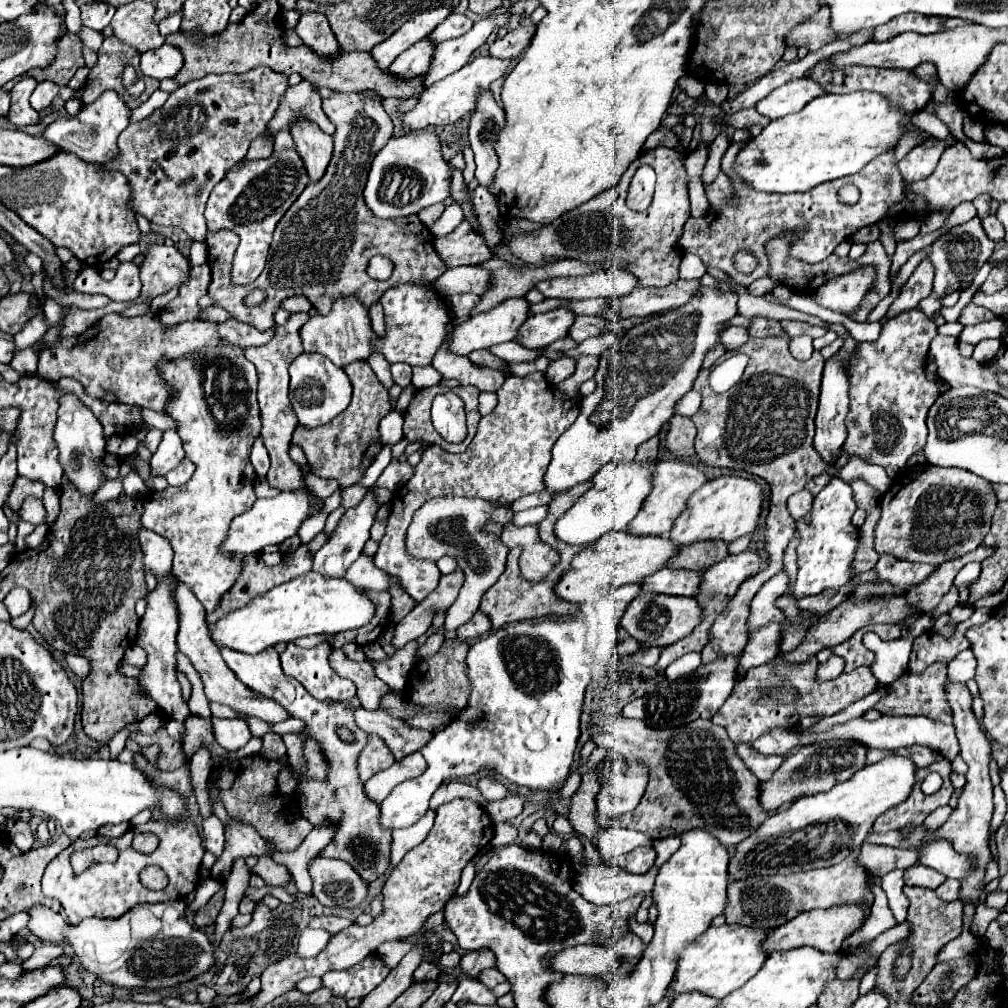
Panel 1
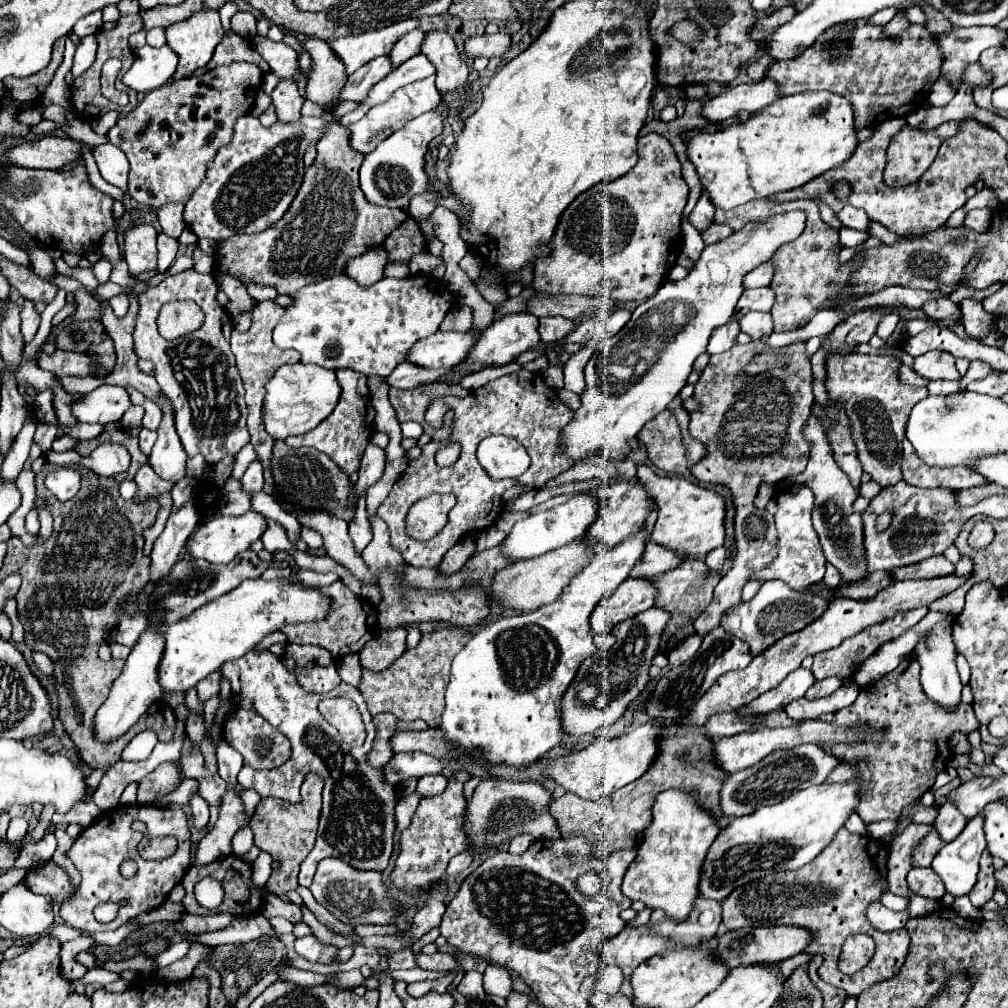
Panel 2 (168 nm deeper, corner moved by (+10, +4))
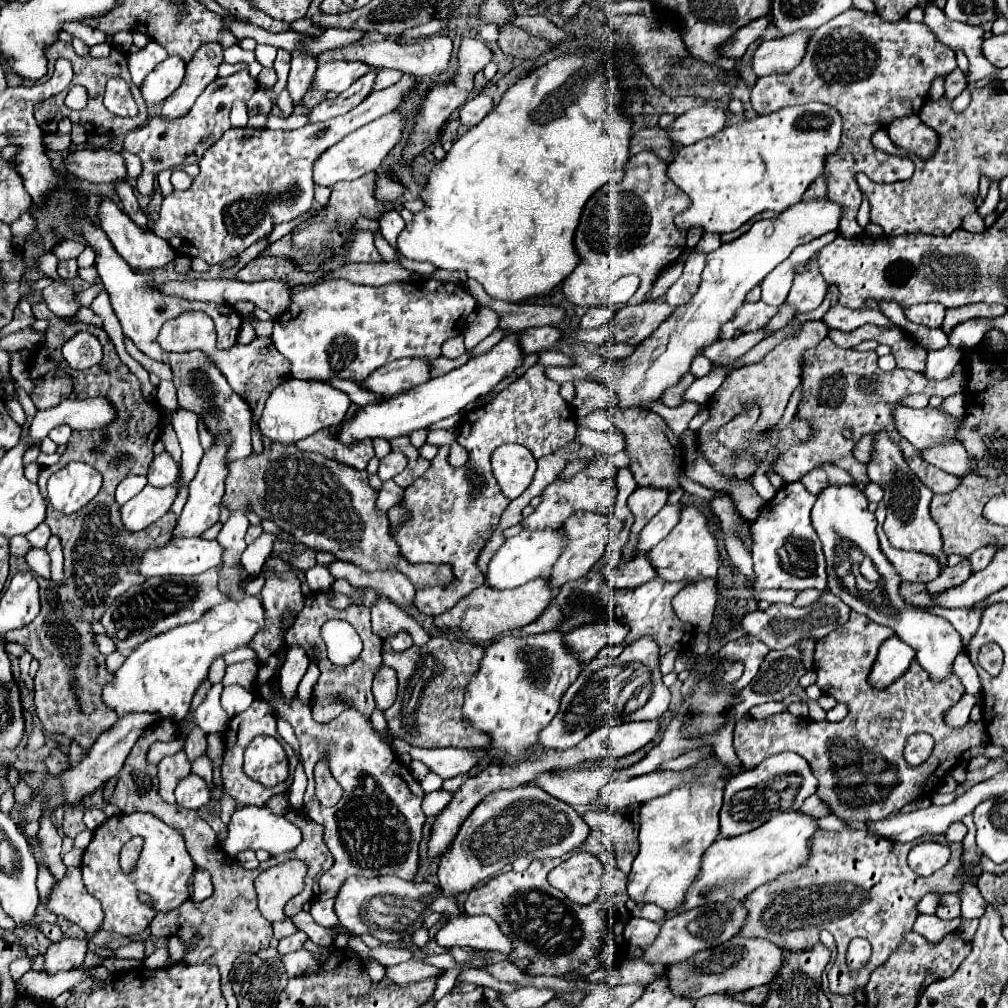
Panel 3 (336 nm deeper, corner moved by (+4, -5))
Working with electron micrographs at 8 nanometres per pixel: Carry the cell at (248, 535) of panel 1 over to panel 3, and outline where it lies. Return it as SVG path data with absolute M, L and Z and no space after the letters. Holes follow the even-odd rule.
M174 539L164 549L146 551L140 573L146 577L154 575L200 575L210 567L220 565L224 547L216 539Z

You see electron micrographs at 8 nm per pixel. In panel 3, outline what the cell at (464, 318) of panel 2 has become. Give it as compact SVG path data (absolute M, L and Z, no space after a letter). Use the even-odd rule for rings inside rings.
M458 333L456 337L450 337L448 341L444 341L444 345L442 345L442 355L454 359L454 357L460 357L460 355L464 353L464 349L466 349L466 347L464 347L464 335Z

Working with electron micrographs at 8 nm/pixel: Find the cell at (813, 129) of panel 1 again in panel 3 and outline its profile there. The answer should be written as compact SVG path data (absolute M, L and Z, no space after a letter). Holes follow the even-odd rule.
M806 103L728 125L714 137L682 147L668 165L668 177L692 199L692 207L676 217L676 225L684 231L702 227L728 233L766 209L782 213L800 203L808 185L824 175L826 157L836 153L840 133L842 117L836 109Z

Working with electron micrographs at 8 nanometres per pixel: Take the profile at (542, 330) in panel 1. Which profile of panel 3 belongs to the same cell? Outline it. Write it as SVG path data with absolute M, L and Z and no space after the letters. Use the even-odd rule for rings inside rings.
M506 333L506 337L498 345L494 345L488 353L472 357L466 365L452 369L446 375L434 377L418 387L412 387L396 397L386 397L384 401L362 407L362 411L354 419L340 425L338 437L344 443L352 443L366 437L392 439L398 435L410 435L416 429L428 429L432 423L460 413L468 403L492 391L502 379L510 377L518 367L522 367L524 357L526 355L520 353L520 345L516 345L516 333Z

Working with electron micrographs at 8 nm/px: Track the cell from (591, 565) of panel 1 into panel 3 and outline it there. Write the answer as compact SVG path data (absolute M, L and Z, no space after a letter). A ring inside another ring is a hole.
M538 577L518 589L492 589L490 585L480 585L474 589L468 597L460 599L450 611L444 615L434 617L436 629L460 629L468 639L474 639L478 643L490 641L498 635L504 635L508 631L520 629L528 623L532 623L544 609L548 607L548 601L552 601L554 589L548 587L548 577Z

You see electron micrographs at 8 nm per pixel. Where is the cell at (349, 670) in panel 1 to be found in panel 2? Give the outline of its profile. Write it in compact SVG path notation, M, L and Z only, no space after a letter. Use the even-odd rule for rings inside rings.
M442 628L430 634L422 634L416 648L406 648L406 652L384 672L362 670L360 692L368 704L372 716L394 714L400 720L424 720L430 728L438 728L444 710L444 692L450 680L452 658L468 644L470 632L466 628Z

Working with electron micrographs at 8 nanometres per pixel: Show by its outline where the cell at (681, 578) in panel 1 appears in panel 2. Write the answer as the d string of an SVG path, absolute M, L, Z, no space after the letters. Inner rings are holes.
M626 578L616 588L614 594L602 598L600 604L598 604L598 608L606 614L608 624L600 626L600 620L592 620L590 618L590 628L592 628L594 634L612 632L612 628L616 624L620 624L622 620L628 620L628 618L644 612L652 604L654 604L654 590L648 584L648 580L642 580L642 578Z

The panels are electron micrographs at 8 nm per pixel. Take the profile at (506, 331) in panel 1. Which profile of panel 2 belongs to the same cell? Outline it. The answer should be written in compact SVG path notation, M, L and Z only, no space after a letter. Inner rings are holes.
M468 330L464 334L460 332L436 332L434 336L428 336L426 340L418 340L408 354L406 362L414 366L422 366L428 370L436 368L450 368L454 364L462 362L462 356L470 350L470 344L478 340L480 334Z

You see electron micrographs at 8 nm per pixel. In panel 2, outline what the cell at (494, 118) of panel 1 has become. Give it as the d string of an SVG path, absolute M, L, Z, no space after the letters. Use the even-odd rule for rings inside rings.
M426 30L420 52L434 64L436 68L436 88L442 92L458 92L460 102L468 98L464 94L464 84L468 78L468 68L460 58L460 52L446 30Z

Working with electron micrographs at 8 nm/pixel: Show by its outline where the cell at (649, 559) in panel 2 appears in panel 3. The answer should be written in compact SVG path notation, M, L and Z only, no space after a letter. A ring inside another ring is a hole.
M636 557L636 561L630 561L622 567L608 567L606 569L606 581L614 589L632 589L636 585L642 585L648 579L656 577L656 569L648 561L648 557Z

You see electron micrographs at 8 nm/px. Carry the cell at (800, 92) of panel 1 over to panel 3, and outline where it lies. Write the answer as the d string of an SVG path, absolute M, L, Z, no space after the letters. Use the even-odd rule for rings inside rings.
M702 105L676 117L676 121L666 131L672 141L692 145L704 137L716 135L720 129L726 127L726 121L728 121L726 109L714 105Z

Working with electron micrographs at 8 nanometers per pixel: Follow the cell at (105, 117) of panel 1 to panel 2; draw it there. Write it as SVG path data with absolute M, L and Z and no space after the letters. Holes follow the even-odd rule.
M102 144L94 148L94 158L98 164L98 170L102 174L102 178L112 184L118 186L120 190L126 192L126 182L128 182L128 160L122 154L122 150L114 144Z

